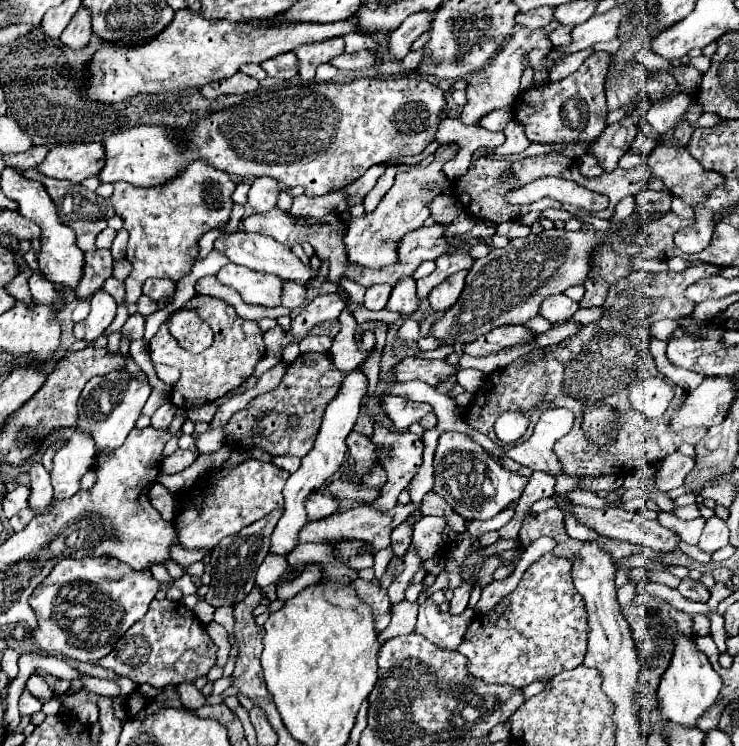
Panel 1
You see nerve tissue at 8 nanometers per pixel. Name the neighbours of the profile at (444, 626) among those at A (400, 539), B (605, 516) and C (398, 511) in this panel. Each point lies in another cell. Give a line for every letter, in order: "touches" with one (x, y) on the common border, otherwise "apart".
A: apart
B: apart
C: apart

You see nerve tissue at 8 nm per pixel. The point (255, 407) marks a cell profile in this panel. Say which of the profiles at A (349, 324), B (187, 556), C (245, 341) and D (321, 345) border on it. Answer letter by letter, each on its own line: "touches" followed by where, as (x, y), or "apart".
A: touches (335, 365)
B: apart
C: apart
D: touches (314, 351)

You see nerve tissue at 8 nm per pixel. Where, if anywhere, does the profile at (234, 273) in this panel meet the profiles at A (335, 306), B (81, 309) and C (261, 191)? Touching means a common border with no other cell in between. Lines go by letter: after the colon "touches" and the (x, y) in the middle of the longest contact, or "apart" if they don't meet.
A: apart
B: apart
C: apart

